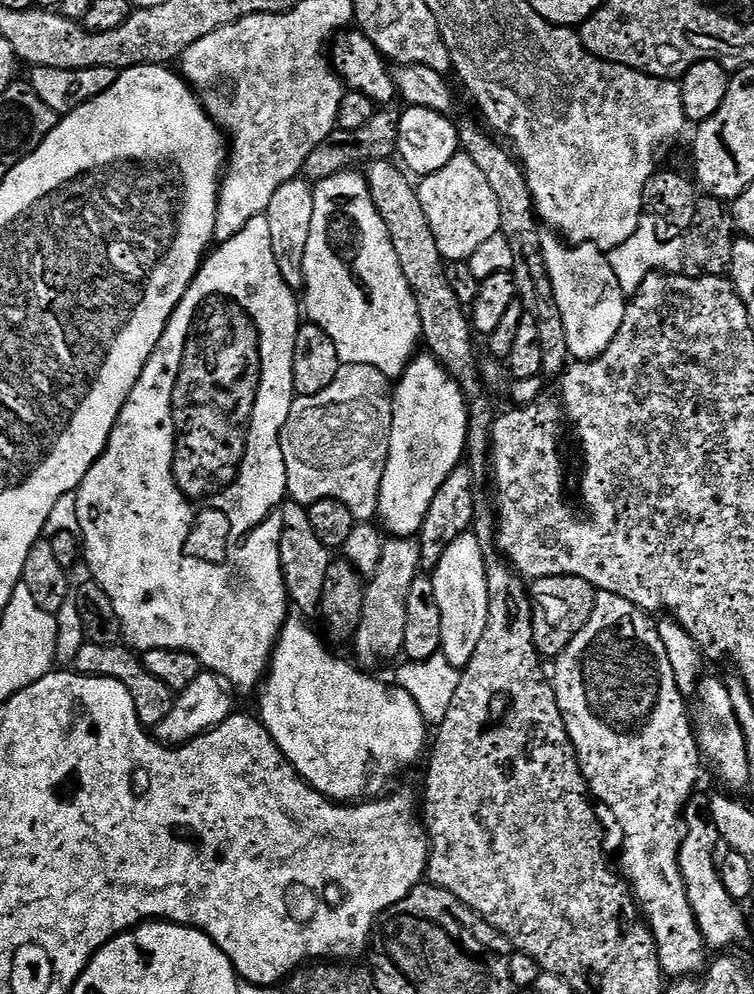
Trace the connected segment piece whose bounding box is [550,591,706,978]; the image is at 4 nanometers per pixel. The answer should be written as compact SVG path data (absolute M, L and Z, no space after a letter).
M602 591L595 595L586 626L582 626L566 650L555 657L556 673L553 676L551 673L550 683L587 791L612 811L624 835L619 871L630 885L639 915L652 934L660 971L665 977L688 978L699 970L706 945L690 910L680 873L678 825L684 806L693 795L692 787L700 776L702 758L695 744L686 704L684 708L685 699L667 662L663 642L655 631L648 632L645 613L620 595Z

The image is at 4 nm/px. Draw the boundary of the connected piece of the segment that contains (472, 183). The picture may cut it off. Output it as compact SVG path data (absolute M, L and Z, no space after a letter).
M457 154L434 174L423 177L416 197L441 256L445 261L467 261L489 238L501 235L499 206L486 176L465 154Z

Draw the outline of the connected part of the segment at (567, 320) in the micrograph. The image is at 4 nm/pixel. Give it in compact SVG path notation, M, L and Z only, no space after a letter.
M553 233L541 240L542 260L546 268L546 280L553 305L563 322L563 332L566 336L569 355L575 361L593 360L609 348L610 342L617 336L624 321L627 299L625 292L609 266L608 257L598 250L596 244L569 245Z

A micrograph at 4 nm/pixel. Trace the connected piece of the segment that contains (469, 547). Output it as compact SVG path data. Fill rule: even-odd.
M467 532L458 537L446 548L442 558L432 569L432 588L430 587L430 598L439 612L439 634L440 634L440 654L457 670L462 670L473 657L474 650L477 649L478 641L482 638L485 630L485 620L488 617L488 577L487 565L484 558L480 556L481 541L477 539L475 533Z

